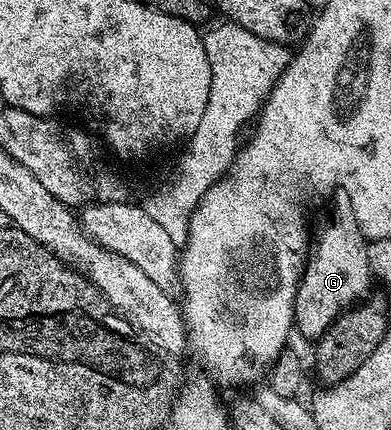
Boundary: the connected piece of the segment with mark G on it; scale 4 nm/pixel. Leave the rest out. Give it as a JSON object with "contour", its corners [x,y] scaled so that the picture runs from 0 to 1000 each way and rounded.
{"contour":[[[890,488],[872,491],[821,540],[808,540],[795,565],[795,581],[780,605],[780,633],[770,640],[770,658],[754,681],[749,702],[749,747],[757,777],[780,788],[808,793],[867,735],[923,702],[946,684],[944,656],[957,656],[949,616],[941,614],[941,563],[934,544],[918,533],[910,509]]]}

